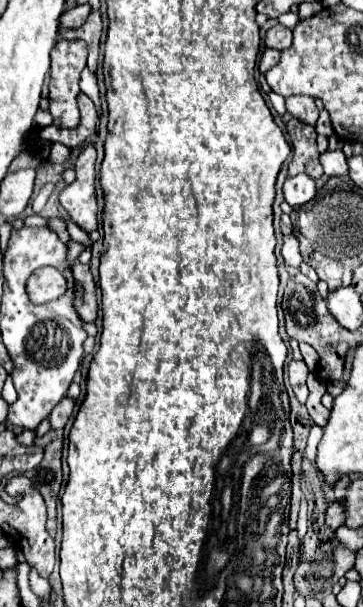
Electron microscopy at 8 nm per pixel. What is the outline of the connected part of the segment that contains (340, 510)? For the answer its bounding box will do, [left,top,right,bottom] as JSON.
[326,499,346,529]

